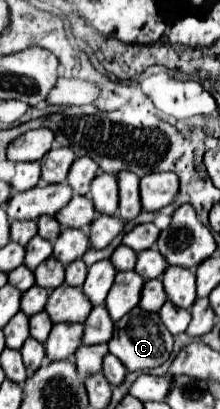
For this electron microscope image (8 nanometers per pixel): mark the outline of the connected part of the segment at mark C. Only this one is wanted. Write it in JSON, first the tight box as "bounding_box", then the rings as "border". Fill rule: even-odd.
{"bounding_box":[109,307,173,371],"border":[[[141,307],[129,311],[121,321],[115,323],[115,335],[109,341],[109,351],[129,369],[129,371],[149,371],[163,365],[173,351],[173,335],[161,325],[157,313],[145,313]]]}

